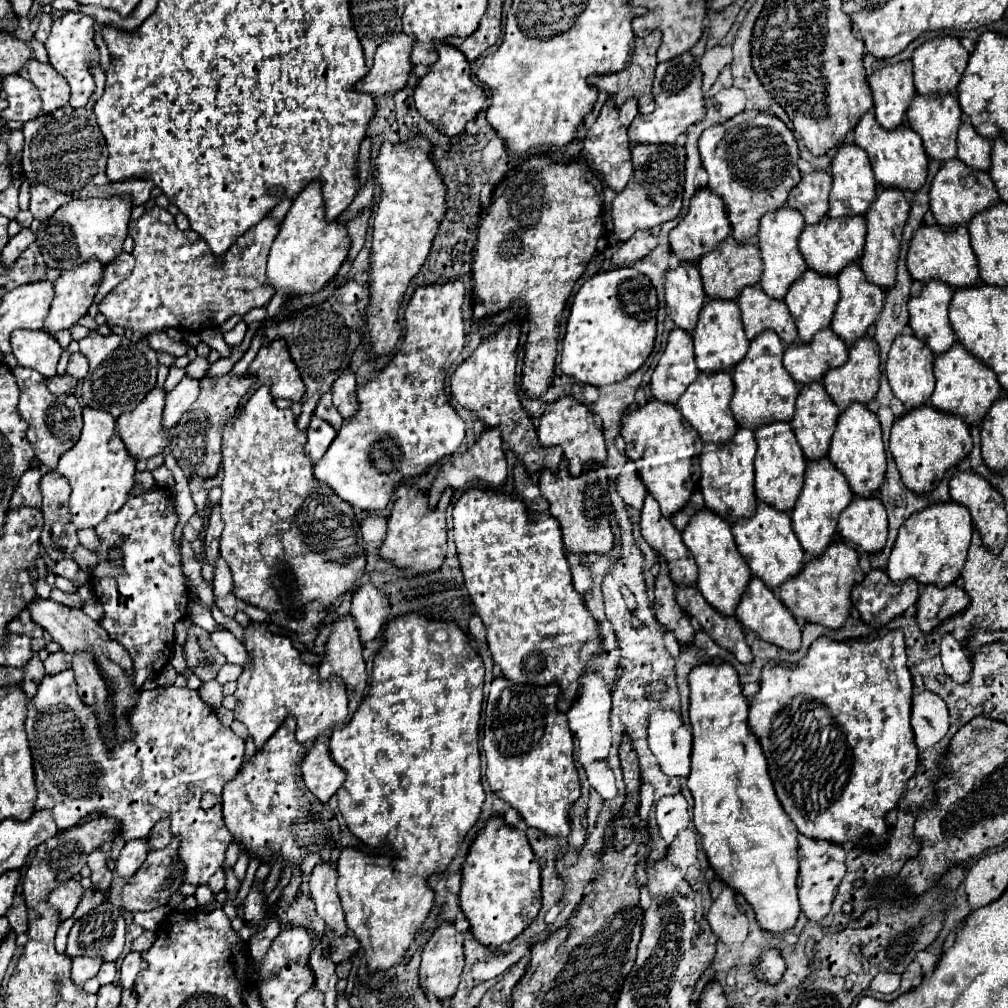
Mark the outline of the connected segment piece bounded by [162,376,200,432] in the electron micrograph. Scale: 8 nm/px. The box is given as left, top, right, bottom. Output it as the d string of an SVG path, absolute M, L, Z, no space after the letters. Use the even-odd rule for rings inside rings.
M184 376L178 382L178 386L166 394L166 404L164 404L164 412L162 412L162 428L166 432L178 424L178 420L192 406L192 402L198 398L198 394L200 394L200 382L194 378L188 378L188 376Z

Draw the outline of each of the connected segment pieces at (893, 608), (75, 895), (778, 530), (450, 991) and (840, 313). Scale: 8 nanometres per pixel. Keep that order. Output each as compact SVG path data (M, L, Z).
M872 568L862 582L854 584L852 602L864 622L884 624L914 606L918 590L916 580L892 582L882 568Z
M72 878L72 880L64 880L60 882L50 894L48 894L48 904L52 908L58 910L60 920L66 920L72 916L74 908L78 906L78 900L82 896L82 886Z
M758 502L756 512L750 518L738 518L732 524L732 534L740 554L750 564L752 574L760 576L770 588L776 588L788 578L796 576L804 566L804 550L792 530L790 514L776 510L766 502Z
M442 924L430 936L428 944L424 946L422 964L420 964L420 988L428 998L436 998L440 1002L446 1002L456 994L460 974L462 974L462 968L464 968L462 942L464 942L464 936L454 930L454 924Z
M850 262L848 266L844 266L844 270L838 274L838 286L840 286L840 300L836 306L836 316L832 318L830 326L846 342L846 346L852 346L852 342L862 338L868 326L876 322L876 316L880 314L884 304L884 290L868 282L856 262Z

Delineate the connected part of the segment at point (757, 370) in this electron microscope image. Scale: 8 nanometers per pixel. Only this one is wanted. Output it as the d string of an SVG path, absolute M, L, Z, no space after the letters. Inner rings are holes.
M762 332L756 340L750 340L750 348L744 360L740 360L740 364L736 364L736 368L732 370L734 396L730 400L730 408L740 426L754 430L774 420L792 420L800 386L782 366L782 354L784 344L780 344L780 338L774 332Z

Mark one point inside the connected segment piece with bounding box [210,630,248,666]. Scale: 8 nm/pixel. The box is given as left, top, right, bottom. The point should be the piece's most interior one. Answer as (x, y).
(232, 648)

